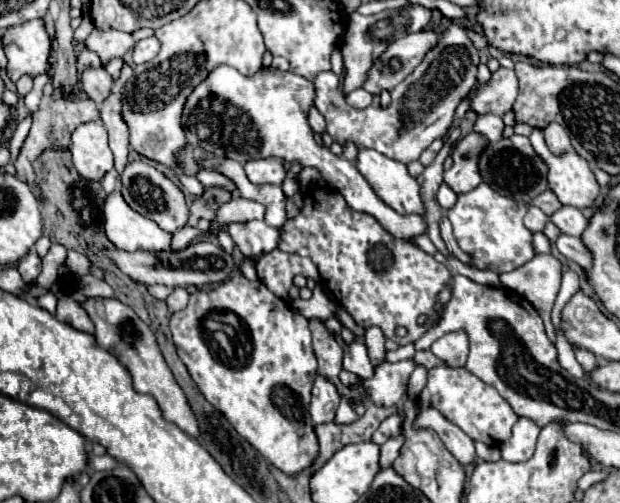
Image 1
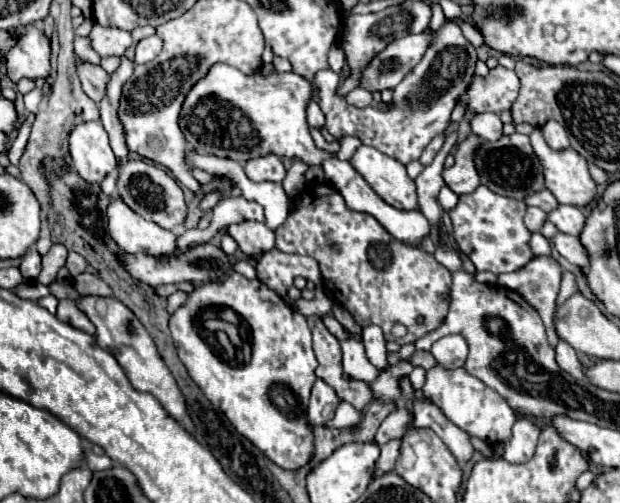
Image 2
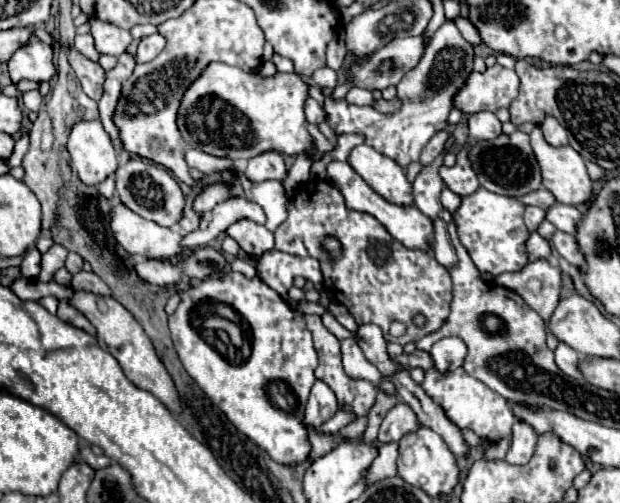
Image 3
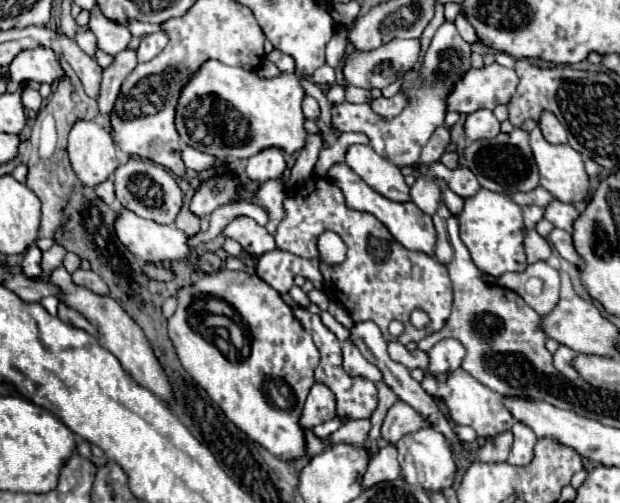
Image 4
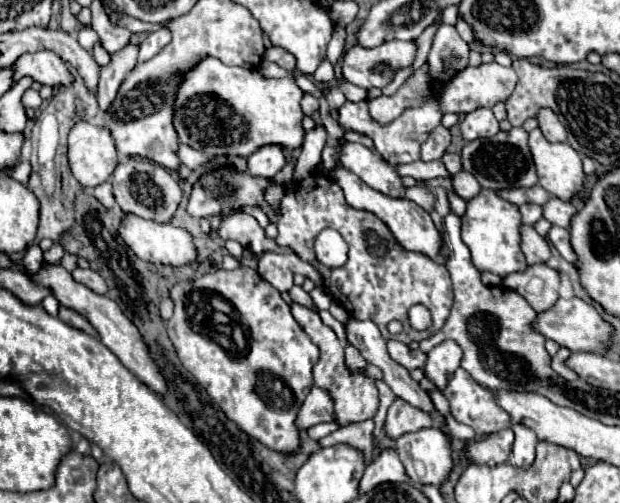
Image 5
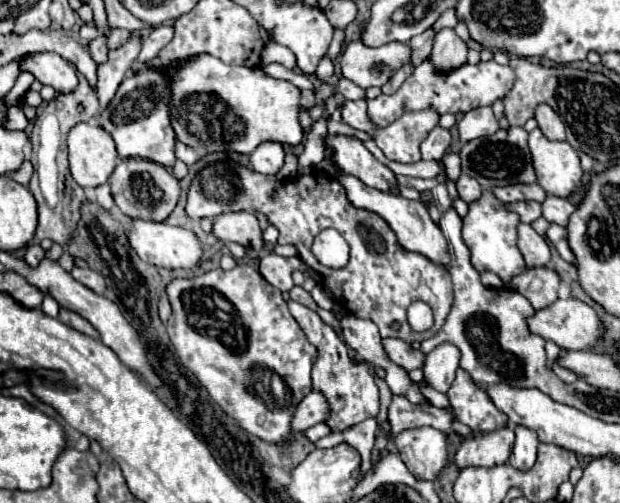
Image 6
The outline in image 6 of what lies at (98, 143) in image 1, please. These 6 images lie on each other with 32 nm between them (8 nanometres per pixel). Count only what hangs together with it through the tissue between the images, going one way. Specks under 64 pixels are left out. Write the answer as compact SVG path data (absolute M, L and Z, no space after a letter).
M82 122L68 132L68 160L72 178L82 188L96 188L114 172L118 152L112 136L102 126Z

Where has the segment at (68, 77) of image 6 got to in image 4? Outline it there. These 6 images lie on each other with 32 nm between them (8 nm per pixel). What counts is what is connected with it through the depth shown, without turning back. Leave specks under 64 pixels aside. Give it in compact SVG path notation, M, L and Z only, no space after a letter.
M38 46L32 50L22 50L10 62L10 82L6 92L15 92L22 80L52 84L54 80L60 78L62 78L62 68L60 62L56 60L56 54L50 48Z

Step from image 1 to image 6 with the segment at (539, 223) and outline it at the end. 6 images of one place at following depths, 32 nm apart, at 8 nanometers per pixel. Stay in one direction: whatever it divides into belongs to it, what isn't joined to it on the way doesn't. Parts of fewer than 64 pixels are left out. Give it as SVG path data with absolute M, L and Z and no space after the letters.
M518 202L518 204L510 204L510 208L514 212L518 212L518 216L524 224L532 224L534 220L538 220L542 216L542 206L538 202Z

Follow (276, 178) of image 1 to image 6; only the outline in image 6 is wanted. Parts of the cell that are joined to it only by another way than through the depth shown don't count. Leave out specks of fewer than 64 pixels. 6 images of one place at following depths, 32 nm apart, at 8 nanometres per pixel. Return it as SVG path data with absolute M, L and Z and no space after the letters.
M278 142L260 144L252 152L250 164L248 164L252 172L264 174L264 176L274 176L282 166L284 166L284 148Z

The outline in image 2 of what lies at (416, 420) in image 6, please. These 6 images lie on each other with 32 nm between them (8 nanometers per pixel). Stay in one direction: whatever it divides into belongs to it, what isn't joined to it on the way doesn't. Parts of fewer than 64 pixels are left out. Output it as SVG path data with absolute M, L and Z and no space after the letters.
M400 406L398 410L394 410L394 412L380 424L380 428L378 428L376 436L374 436L374 442L382 446L382 444L386 444L388 440L402 438L408 426L412 426L412 416L408 414L406 408Z

